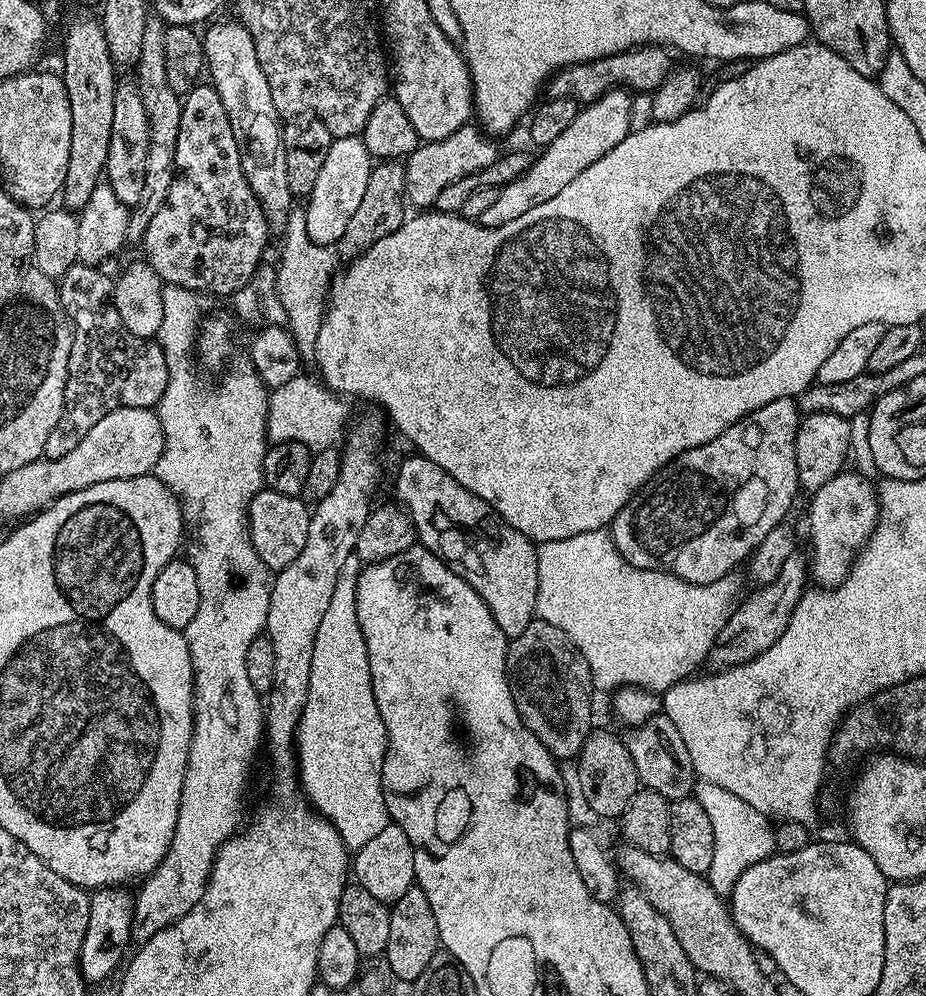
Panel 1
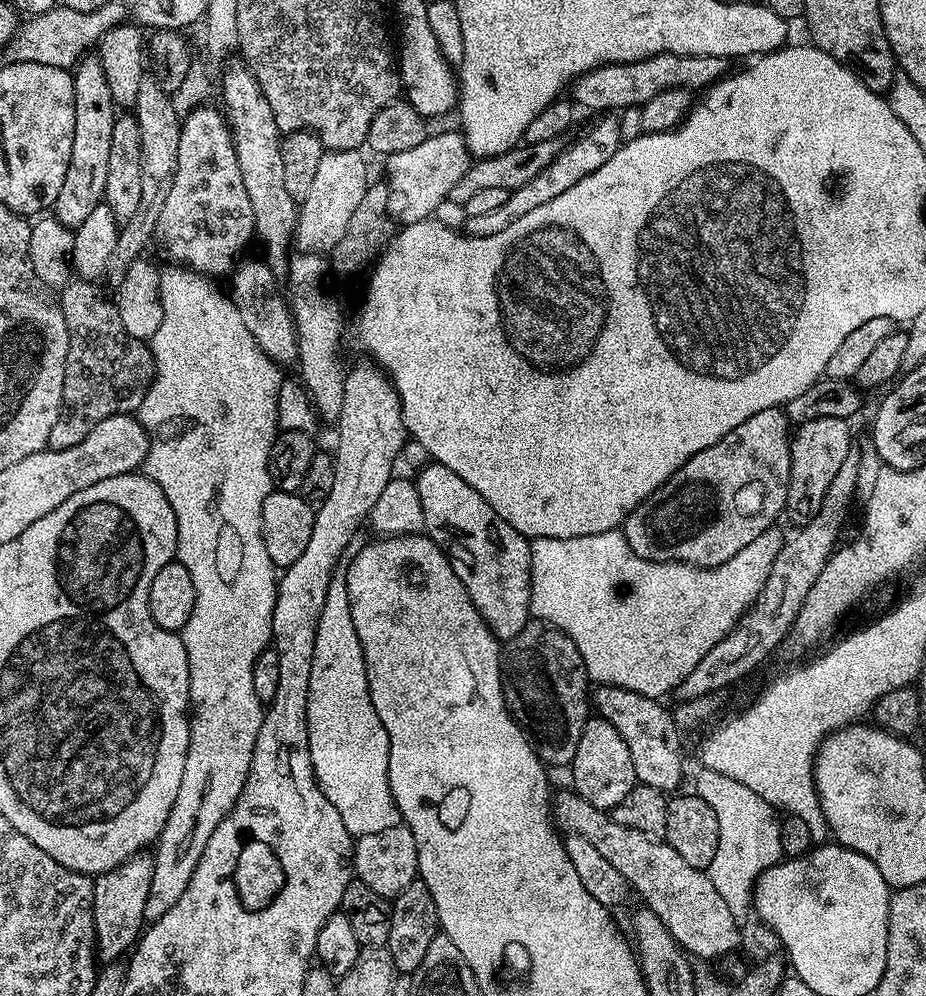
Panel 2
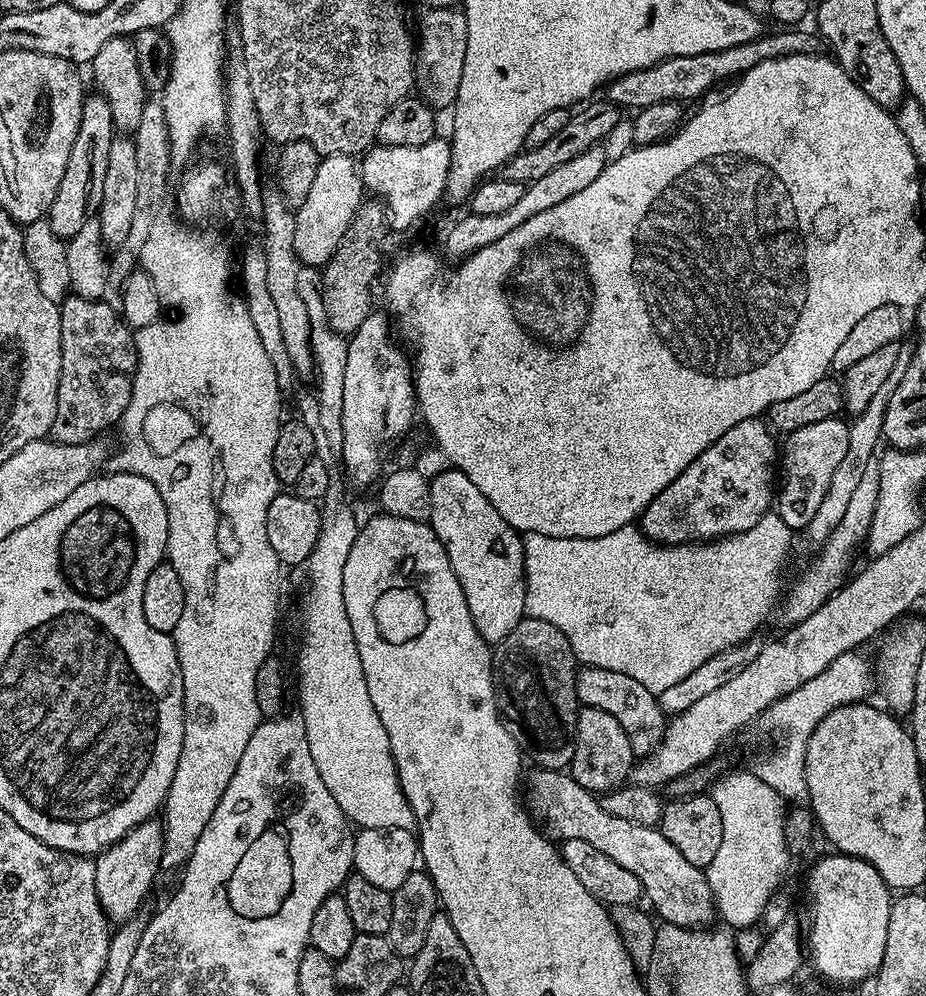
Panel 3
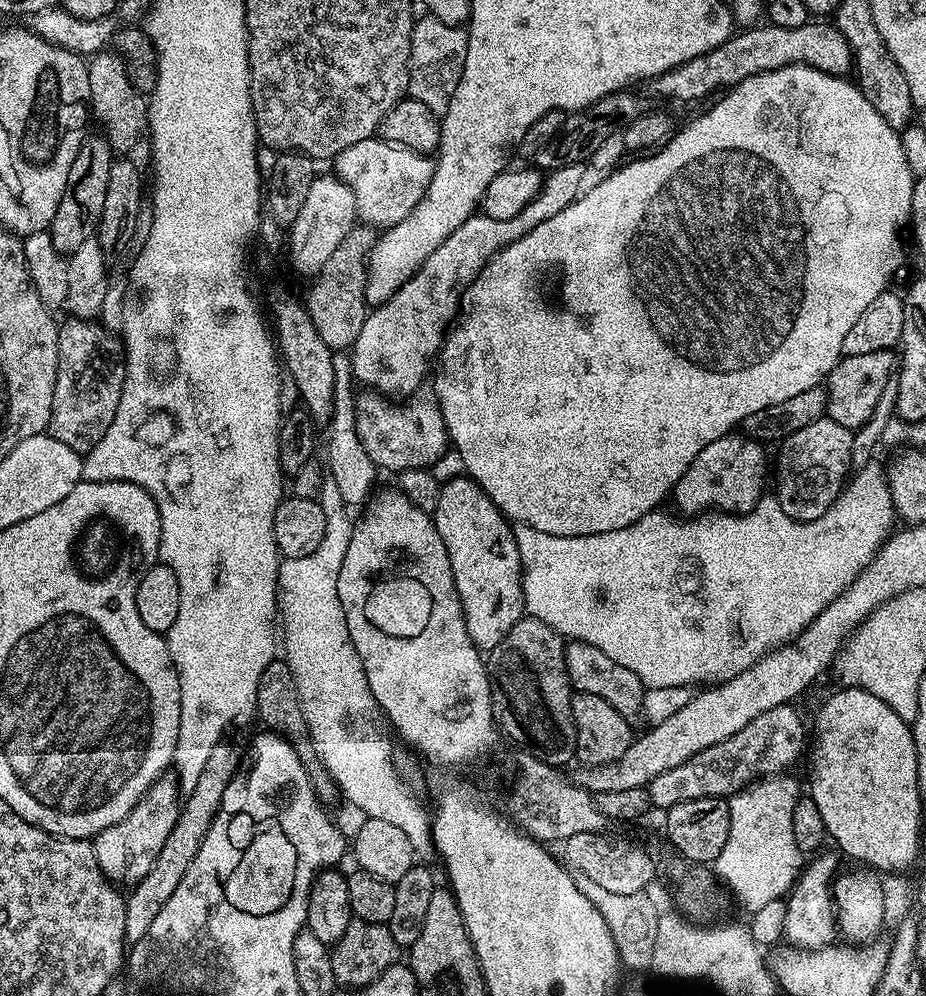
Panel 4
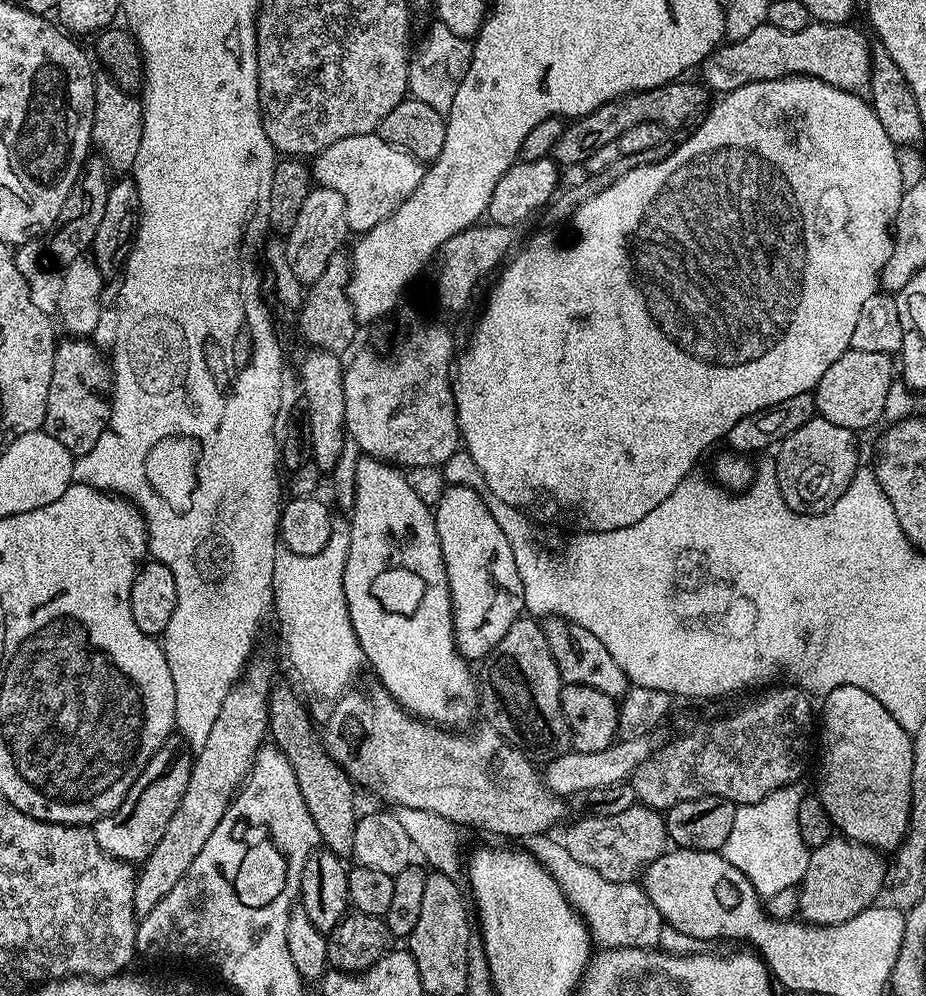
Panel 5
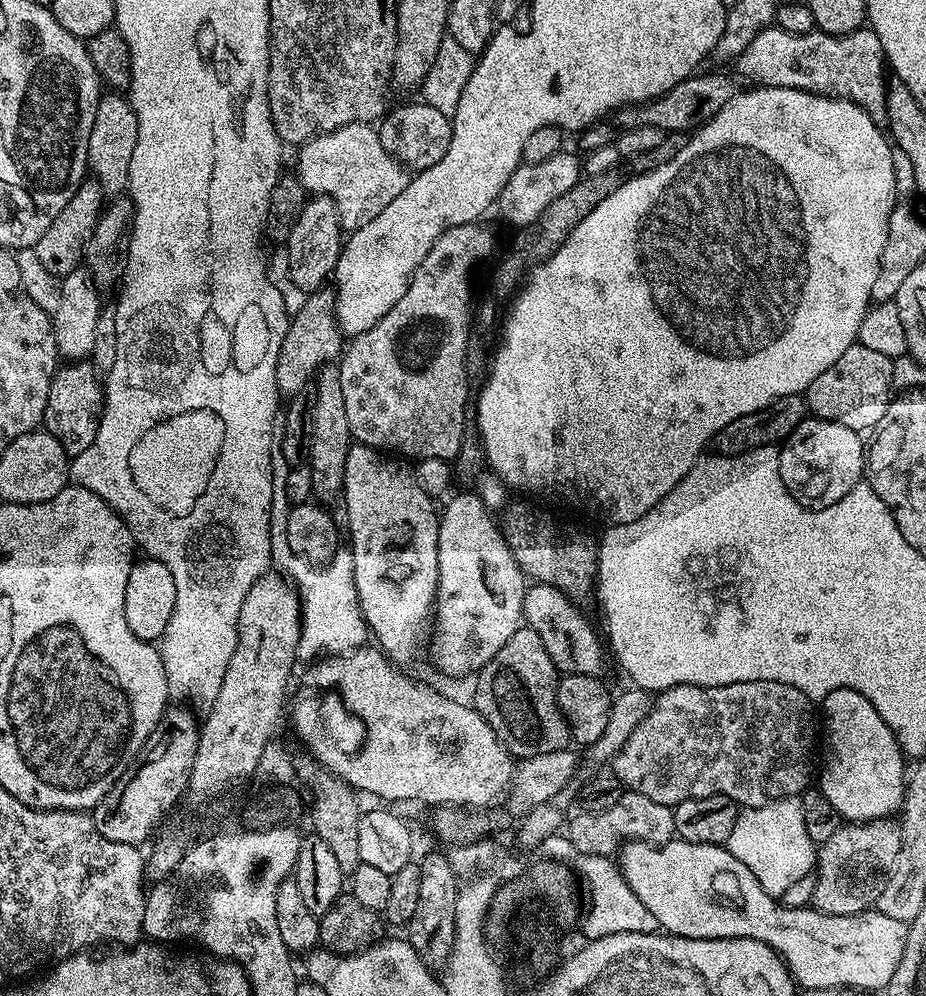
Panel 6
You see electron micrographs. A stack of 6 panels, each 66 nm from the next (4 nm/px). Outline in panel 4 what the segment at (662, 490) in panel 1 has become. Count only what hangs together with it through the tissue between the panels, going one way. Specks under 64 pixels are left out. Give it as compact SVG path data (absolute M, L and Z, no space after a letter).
M729 434L710 442L682 474L670 496L676 499L679 513L696 517L707 510L720 514L743 514L756 507L765 495L764 479L770 476L770 456L764 453L765 445L747 434Z

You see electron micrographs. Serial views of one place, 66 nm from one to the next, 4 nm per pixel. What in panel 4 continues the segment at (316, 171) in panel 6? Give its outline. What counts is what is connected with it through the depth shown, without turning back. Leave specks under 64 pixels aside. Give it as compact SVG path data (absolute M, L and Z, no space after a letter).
M373 138L346 146L334 158L335 175L354 190L356 215L359 223L377 230L393 228L406 214L422 202L436 169L433 157L423 152L404 148L401 144L390 144L387 140Z

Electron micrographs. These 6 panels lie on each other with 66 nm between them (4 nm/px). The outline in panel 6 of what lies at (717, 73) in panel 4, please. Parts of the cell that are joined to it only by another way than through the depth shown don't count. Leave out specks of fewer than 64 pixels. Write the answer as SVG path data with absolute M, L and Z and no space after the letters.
M769 26L763 28L758 38L754 38L754 42L750 42L750 46L736 57L734 67L735 75L741 81L749 80L749 85L793 88L819 96L835 96L837 100L854 102L875 124L883 125L886 121L886 61L882 42L878 42L878 34L874 34L871 27L835 36L819 30L790 34Z

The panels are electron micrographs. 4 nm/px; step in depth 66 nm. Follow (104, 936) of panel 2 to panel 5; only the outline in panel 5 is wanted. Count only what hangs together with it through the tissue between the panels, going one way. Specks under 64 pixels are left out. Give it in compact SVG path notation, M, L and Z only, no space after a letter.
M153 755L135 777L132 788L116 811L97 820L94 825L98 846L107 856L133 866L139 865L158 846L158 838L166 834L166 822L174 818L174 810L186 794L186 782L190 782L193 757Z

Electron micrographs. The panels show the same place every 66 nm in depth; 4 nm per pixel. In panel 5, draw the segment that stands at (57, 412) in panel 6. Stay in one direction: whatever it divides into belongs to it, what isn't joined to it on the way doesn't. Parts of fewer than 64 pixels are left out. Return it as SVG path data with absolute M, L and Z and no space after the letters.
M64 338L56 345L56 353L54 354L54 374L50 374L50 394L46 398L46 418L44 419L43 431L50 434L50 438L58 438L58 442L62 442L62 446L66 446L66 450L70 450L72 457L81 456L90 450L94 450L94 442L98 442L98 438L102 438L102 430L108 425L110 418L110 410L112 409L112 365L109 357L105 355L101 349L97 348L88 338Z

